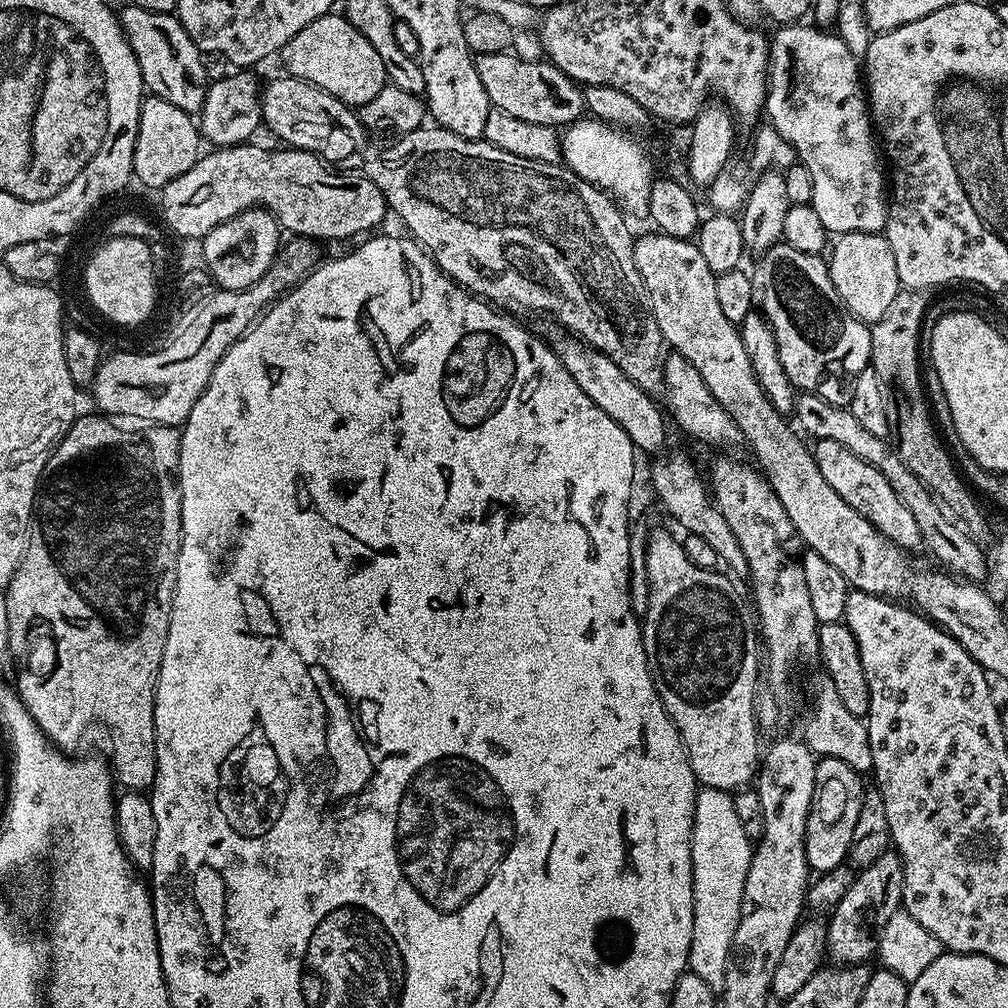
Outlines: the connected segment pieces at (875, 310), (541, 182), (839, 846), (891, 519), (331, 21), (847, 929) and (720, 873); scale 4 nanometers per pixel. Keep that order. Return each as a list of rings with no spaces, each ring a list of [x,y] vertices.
[[[841,232],[833,243],[833,256],[827,259],[830,282],[834,282],[834,290],[838,290],[838,298],[850,310],[850,314],[871,326],[886,314],[890,302],[894,302],[894,294],[902,290],[898,278],[898,266],[894,266],[894,250],[890,250],[890,242],[878,232]]]
[[[421,126],[419,128],[415,128],[413,132],[407,132],[405,136],[399,137],[399,139],[395,141],[397,144],[390,145],[389,148],[385,150],[385,152],[375,152],[375,147],[372,146],[363,148],[362,150],[358,150],[358,154],[356,155],[354,161],[355,167],[360,167],[357,169],[359,169],[359,171],[363,173],[363,175],[367,176],[368,179],[373,180],[378,186],[378,190],[382,190],[384,201],[387,202],[388,207],[394,213],[394,216],[396,212],[397,218],[400,219],[401,222],[409,228],[409,230],[407,229],[407,231],[410,233],[411,239],[415,240],[417,244],[423,246],[426,249],[428,255],[436,261],[436,265],[438,265],[451,280],[455,280],[456,283],[460,285],[460,287],[468,289],[469,292],[483,298],[485,301],[491,302],[493,305],[499,306],[504,310],[512,310],[508,308],[525,308],[525,310],[528,312],[545,312],[546,315],[553,316],[553,318],[556,319],[553,321],[555,321],[555,323],[559,325],[559,327],[567,330],[569,333],[571,333],[571,335],[583,340],[584,343],[588,344],[591,348],[596,348],[602,354],[606,354],[606,358],[610,358],[610,362],[618,362],[618,370],[622,370],[622,374],[626,374],[628,377],[630,377],[630,379],[632,379],[632,381],[636,383],[636,385],[638,385],[641,390],[649,394],[663,393],[664,358],[666,355],[664,335],[662,335],[658,330],[658,322],[656,321],[656,319],[654,318],[654,314],[652,313],[650,298],[648,297],[648,291],[646,290],[646,286],[644,285],[644,279],[642,278],[642,274],[638,270],[638,266],[634,262],[634,250],[632,249],[634,243],[634,232],[631,232],[631,230],[628,229],[628,224],[626,221],[624,221],[624,219],[626,219],[625,213],[621,211],[616,201],[613,200],[612,197],[604,191],[604,189],[596,187],[596,185],[591,184],[590,182],[586,182],[578,174],[574,174],[572,171],[570,171],[569,168],[567,168],[563,163],[552,163],[550,161],[531,160],[530,158],[518,157],[517,154],[507,153],[506,150],[499,149],[498,146],[488,143],[484,138],[481,138],[479,140],[467,140],[466,138],[462,138],[458,134],[454,134],[453,132],[451,132],[450,130],[446,130],[445,128],[432,127],[432,129],[428,127],[429,126]]]
[[[825,756],[817,759],[814,798],[810,802],[806,822],[806,860],[813,873],[829,872],[847,861],[850,837],[854,835],[858,810],[862,810],[862,798],[866,791],[866,784],[860,780],[863,780],[861,773],[838,758]]]
[[[833,440],[815,441],[814,455],[818,462],[818,470],[822,470],[822,478],[826,478],[826,482],[830,482],[834,490],[838,490],[838,498],[854,506],[854,510],[858,510],[858,514],[869,520],[887,540],[905,550],[912,550],[915,544],[921,543],[918,522],[914,522],[914,514],[910,514],[910,510],[902,506],[898,494],[890,490],[890,482],[886,482],[886,478],[882,478],[882,474],[878,474],[878,470],[870,466],[870,462],[862,462],[858,454],[850,454],[846,446],[841,446],[839,442]]]
[[[329,14],[310,22],[282,49],[287,75],[297,76],[338,98],[343,104],[359,106],[370,102],[384,89],[388,79],[378,50],[366,42],[364,35],[340,14]]]
[[[895,851],[883,852],[870,866],[859,869],[856,872],[856,881],[842,894],[842,902],[838,902],[827,917],[828,925],[828,950],[827,959],[836,966],[847,966],[850,964],[862,964],[877,955],[880,947],[880,931],[895,912],[901,911],[904,898],[904,864],[900,861]]]
[[[697,787],[692,827],[694,926],[688,968],[718,994],[723,993],[726,982],[726,966],[742,914],[742,894],[746,890],[746,874],[750,874],[754,847],[746,830],[742,830],[742,821],[734,810],[732,798],[733,793],[723,788]]]

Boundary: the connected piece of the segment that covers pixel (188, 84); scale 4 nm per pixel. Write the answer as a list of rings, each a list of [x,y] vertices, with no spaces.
[[[134,2],[129,3],[129,8],[119,9],[118,15],[120,24],[124,28],[124,36],[130,42],[130,50],[134,50],[134,58],[138,58],[138,70],[142,70],[145,89],[151,95],[162,98],[166,102],[174,102],[174,106],[178,106],[178,110],[189,114],[199,113],[208,93],[210,75],[208,76],[207,70],[204,69],[205,57],[200,48],[194,46],[190,34],[186,34],[179,18],[170,12],[154,14],[150,10],[142,10]]]

